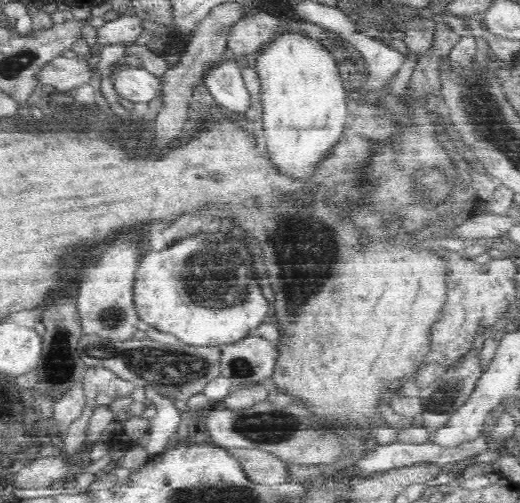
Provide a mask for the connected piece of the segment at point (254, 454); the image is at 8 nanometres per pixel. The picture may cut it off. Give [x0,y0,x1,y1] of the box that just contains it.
[223,446,287,487]

